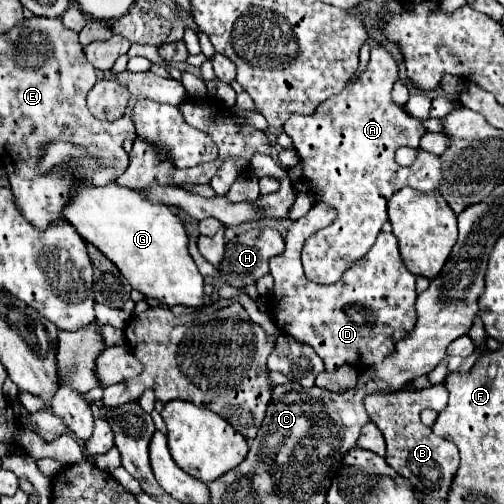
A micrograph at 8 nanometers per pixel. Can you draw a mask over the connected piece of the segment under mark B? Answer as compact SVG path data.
M436 384L416 392L376 392L364 398L364 408L370 420L380 428L386 438L386 462L392 464L392 468L400 476L408 478L424 496L442 500L446 498L452 476L458 470L458 448L452 442L436 436L428 426L424 426L420 420L420 412L424 409L442 411L447 402L448 390L444 388L444 384Z

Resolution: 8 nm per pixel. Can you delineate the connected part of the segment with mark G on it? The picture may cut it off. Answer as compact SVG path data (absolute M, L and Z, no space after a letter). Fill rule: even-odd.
M110 182L102 188L92 188L88 184L80 184L76 188L76 194L72 196L72 202L64 210L66 220L76 228L76 232L90 244L94 244L104 256L108 256L122 276L130 282L130 286L138 292L142 292L146 298L156 298L168 306L182 304L190 308L202 308L212 304L212 298L204 292L204 278L198 272L190 252L188 252L188 236L184 230L182 220L172 212L170 206L164 204L152 204L146 200L144 194L122 188L116 182Z

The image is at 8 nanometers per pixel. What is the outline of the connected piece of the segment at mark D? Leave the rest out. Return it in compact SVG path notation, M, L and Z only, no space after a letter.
M316 202L304 218L292 224L286 234L286 250L270 260L270 274L274 278L270 312L280 332L312 346L328 372L334 372L342 364L352 364L358 370L366 370L384 362L392 354L392 334L396 330L414 328L416 276L406 270L394 234L380 232L368 254L354 262L336 284L324 286L308 282L300 264L304 240L312 232L332 224L335 218L336 213L330 206Z

